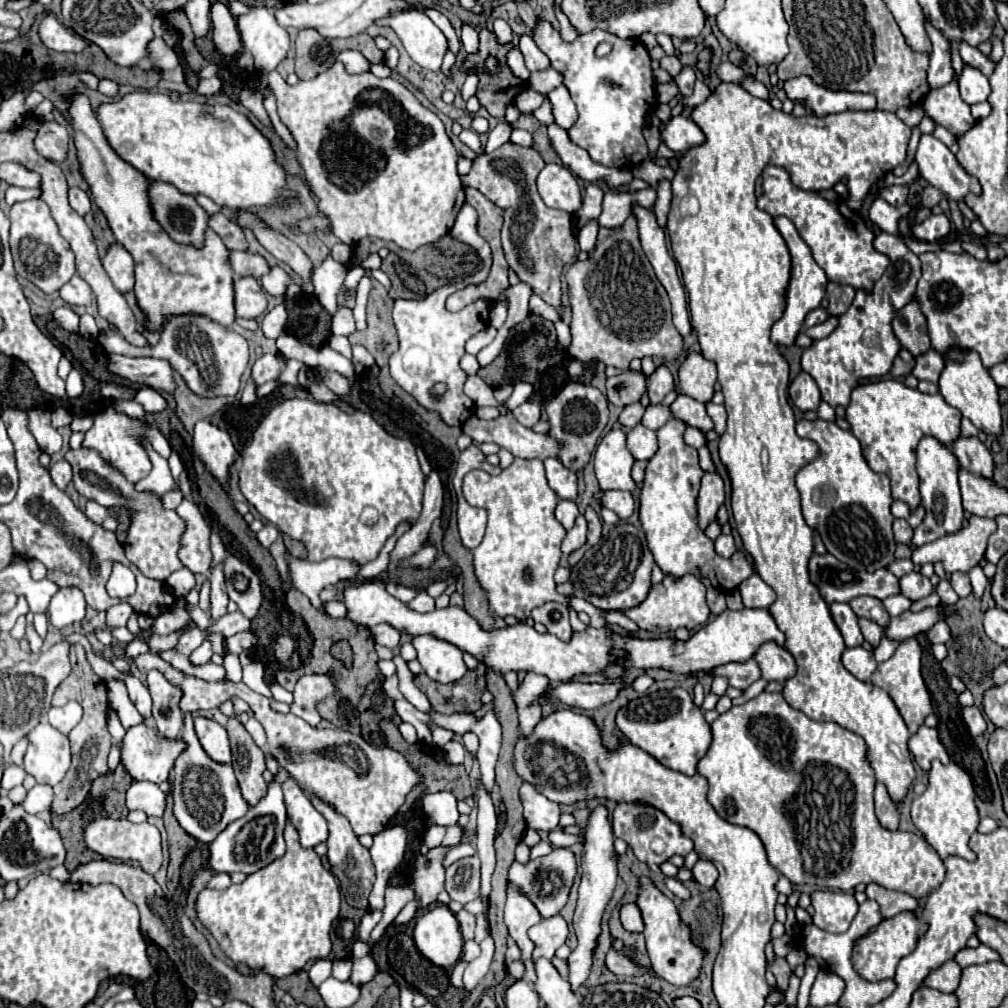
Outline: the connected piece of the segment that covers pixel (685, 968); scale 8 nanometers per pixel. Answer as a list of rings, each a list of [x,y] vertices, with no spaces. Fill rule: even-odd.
[[[646,877],[640,879],[640,895],[638,895],[638,907],[642,911],[644,917],[644,937],[646,937],[646,951],[652,963],[652,969],[658,977],[666,979],[668,983],[682,987],[682,985],[690,985],[700,969],[702,969],[702,949],[698,949],[698,945],[694,945],[694,941],[690,941],[690,929],[686,929],[686,925],[682,925],[682,919],[678,917],[678,911],[674,907],[674,903],[662,895],[652,883],[646,881]]]

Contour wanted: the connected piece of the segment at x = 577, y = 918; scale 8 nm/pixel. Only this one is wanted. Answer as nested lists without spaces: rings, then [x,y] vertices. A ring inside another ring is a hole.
[[[598,807],[596,811],[590,813],[588,819],[588,827],[586,827],[586,843],[582,849],[582,883],[578,889],[578,907],[574,913],[574,931],[578,937],[578,947],[572,951],[572,955],[568,957],[568,967],[570,967],[570,975],[568,981],[572,985],[572,989],[578,989],[590,971],[592,965],[592,949],[596,945],[596,937],[600,933],[600,919],[602,919],[602,911],[604,905],[610,901],[614,885],[616,885],[616,859],[614,859],[614,835],[612,835],[612,827],[608,821],[608,811],[604,807]]]

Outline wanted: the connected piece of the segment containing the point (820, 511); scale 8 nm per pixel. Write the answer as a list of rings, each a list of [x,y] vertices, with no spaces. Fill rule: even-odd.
[[[802,419],[796,423],[796,433],[804,439],[812,439],[820,447],[820,455],[812,463],[808,463],[804,469],[800,469],[796,475],[796,487],[800,491],[802,511],[804,511],[804,519],[808,527],[822,537],[826,551],[838,557],[838,561],[846,563],[848,567],[856,571],[870,571],[870,573],[876,569],[888,567],[894,561],[894,549],[896,549],[896,541],[892,535],[894,515],[890,513],[890,505],[894,501],[890,491],[890,477],[886,473],[874,473],[862,457],[858,439],[850,431],[840,429],[832,421]]]

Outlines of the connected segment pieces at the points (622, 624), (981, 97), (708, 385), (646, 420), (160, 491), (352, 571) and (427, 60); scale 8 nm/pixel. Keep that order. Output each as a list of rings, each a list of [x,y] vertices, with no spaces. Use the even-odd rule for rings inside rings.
[[[606,610],[604,611],[604,616],[607,620],[607,623],[619,630],[623,630],[624,632],[630,634],[637,634],[639,631],[639,627],[627,616],[622,614],[621,612],[614,610]]]
[[[964,65],[962,75],[960,75],[960,95],[968,105],[978,103],[978,101],[986,101],[986,97],[990,95],[988,77],[984,77],[978,69]]]
[[[688,353],[678,369],[680,393],[694,397],[700,403],[712,399],[716,383],[716,365],[714,361],[702,357],[702,353]]]
[[[650,405],[642,417],[642,425],[656,431],[670,419],[670,409],[664,405]]]
[[[144,443],[144,449],[148,451],[148,457],[152,461],[152,471],[148,473],[146,479],[138,481],[134,487],[136,487],[136,491],[150,491],[156,495],[164,495],[166,491],[174,489],[174,479],[170,475],[168,461],[162,459],[152,447],[148,447],[148,443]]]
[[[288,555],[290,565],[290,581],[292,585],[302,591],[312,605],[320,611],[325,611],[319,593],[324,587],[330,587],[338,581],[350,581],[358,577],[360,563],[356,561],[342,561],[342,559],[324,559],[320,563],[310,563],[306,559],[294,559]]]
[[[402,11],[398,15],[376,21],[375,25],[388,26],[400,37],[408,55],[424,69],[438,71],[448,49],[444,33],[420,11]]]

